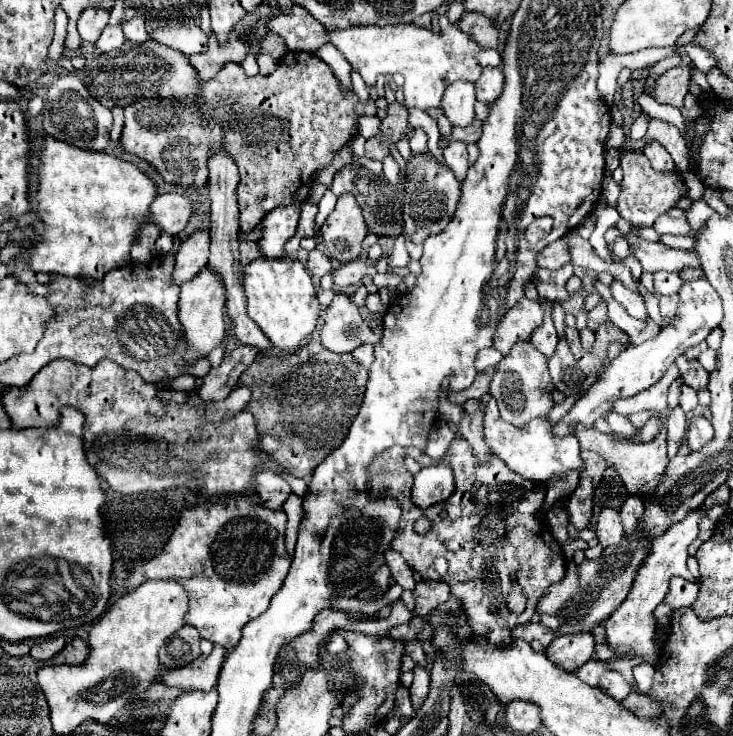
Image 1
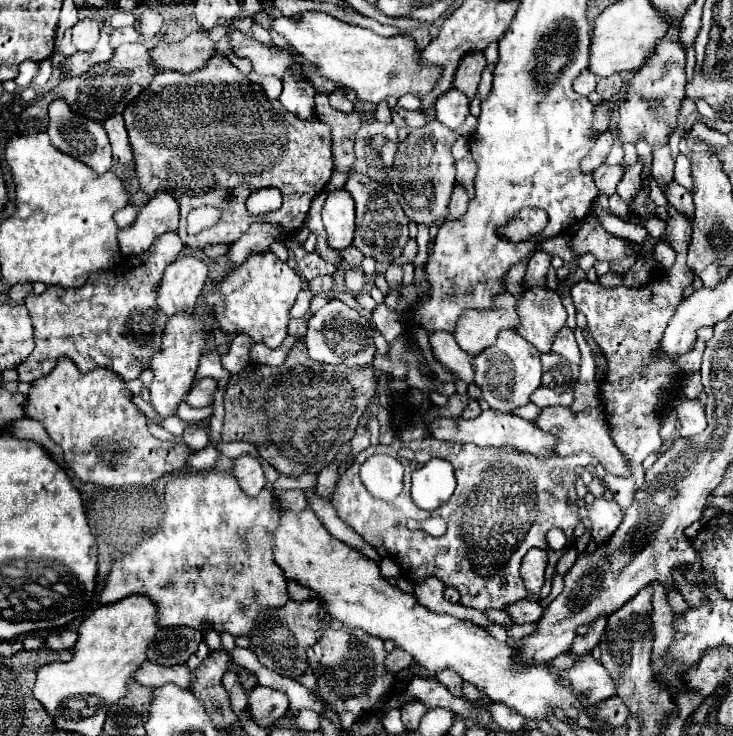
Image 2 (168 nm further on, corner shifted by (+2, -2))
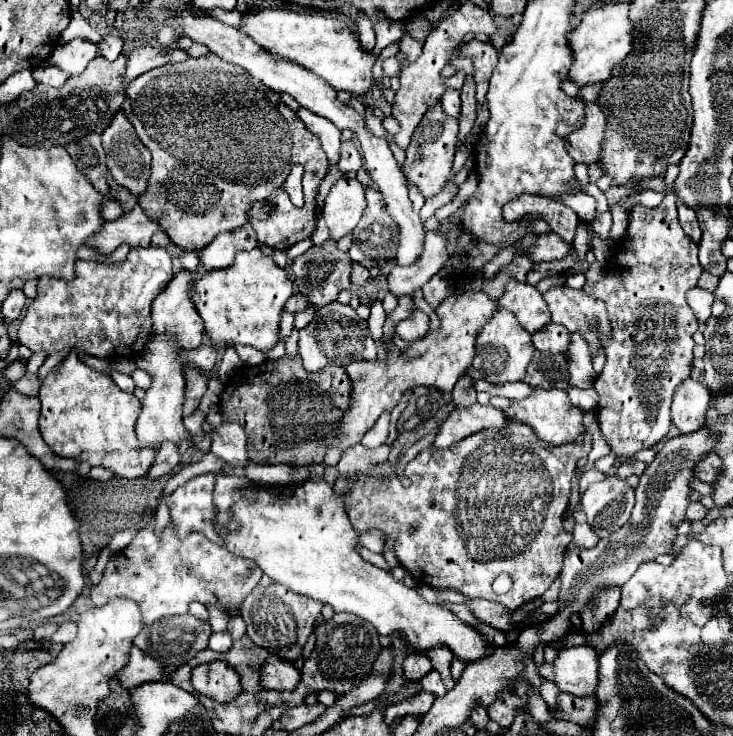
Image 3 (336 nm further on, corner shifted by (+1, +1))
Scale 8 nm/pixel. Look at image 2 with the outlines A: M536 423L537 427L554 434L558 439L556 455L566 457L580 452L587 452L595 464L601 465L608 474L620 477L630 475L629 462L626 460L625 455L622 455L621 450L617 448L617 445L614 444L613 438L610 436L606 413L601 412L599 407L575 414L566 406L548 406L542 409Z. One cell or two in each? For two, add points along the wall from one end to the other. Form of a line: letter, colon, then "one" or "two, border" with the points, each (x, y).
A: one

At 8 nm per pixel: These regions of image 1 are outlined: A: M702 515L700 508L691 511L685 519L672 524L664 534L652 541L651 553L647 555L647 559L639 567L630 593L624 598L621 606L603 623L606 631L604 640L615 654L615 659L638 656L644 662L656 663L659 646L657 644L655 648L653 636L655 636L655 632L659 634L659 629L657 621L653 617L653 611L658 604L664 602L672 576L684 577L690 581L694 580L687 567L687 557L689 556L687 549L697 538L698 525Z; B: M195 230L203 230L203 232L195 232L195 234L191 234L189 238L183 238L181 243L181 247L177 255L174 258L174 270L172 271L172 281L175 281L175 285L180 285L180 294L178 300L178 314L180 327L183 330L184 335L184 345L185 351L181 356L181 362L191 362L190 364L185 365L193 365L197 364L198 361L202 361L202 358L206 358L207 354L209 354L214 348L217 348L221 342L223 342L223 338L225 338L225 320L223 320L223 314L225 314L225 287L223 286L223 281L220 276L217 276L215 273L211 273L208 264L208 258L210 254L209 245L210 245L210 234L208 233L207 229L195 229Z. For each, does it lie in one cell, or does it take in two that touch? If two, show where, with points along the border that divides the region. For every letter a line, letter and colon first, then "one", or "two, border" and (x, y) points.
A: one
B: two, border (206, 267), (196, 276), (184, 281), (180, 285)

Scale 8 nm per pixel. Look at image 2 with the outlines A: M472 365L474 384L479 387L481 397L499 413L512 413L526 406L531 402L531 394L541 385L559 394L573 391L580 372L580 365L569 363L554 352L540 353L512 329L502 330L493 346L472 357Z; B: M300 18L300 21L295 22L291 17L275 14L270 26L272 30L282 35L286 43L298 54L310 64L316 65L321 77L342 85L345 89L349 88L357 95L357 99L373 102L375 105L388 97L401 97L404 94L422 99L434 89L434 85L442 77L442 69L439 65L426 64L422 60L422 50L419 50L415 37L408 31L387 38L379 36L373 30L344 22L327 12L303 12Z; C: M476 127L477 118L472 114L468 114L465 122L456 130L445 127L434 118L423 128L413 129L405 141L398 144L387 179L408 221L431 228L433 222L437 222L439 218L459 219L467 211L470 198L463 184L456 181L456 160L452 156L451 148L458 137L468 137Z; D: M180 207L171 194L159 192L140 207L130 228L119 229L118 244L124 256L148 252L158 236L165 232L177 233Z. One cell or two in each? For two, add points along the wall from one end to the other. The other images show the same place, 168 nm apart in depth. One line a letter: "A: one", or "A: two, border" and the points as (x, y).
A: two, border (540, 353), (539, 358), (542, 367), (540, 382), (542, 384)
B: one
C: two, border (456, 181), (449, 196), (447, 217)
D: one

